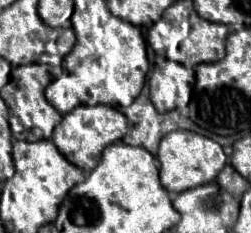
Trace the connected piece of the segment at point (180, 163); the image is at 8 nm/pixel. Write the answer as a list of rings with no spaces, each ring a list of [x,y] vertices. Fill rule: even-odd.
[[[195,131],[167,133],[161,139],[157,157],[159,157],[159,163],[161,163],[161,169],[159,169],[161,183],[169,193],[181,193],[181,191],[187,191],[187,189],[193,189],[193,187],[215,181],[217,173],[227,163],[227,157],[225,157],[221,145],[215,143],[213,139],[205,137],[205,135],[195,133]]]

